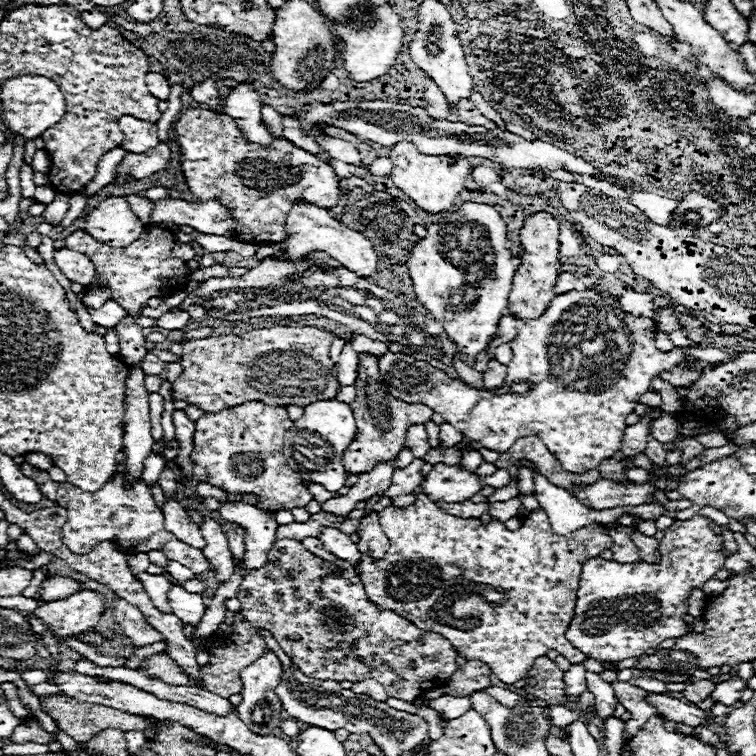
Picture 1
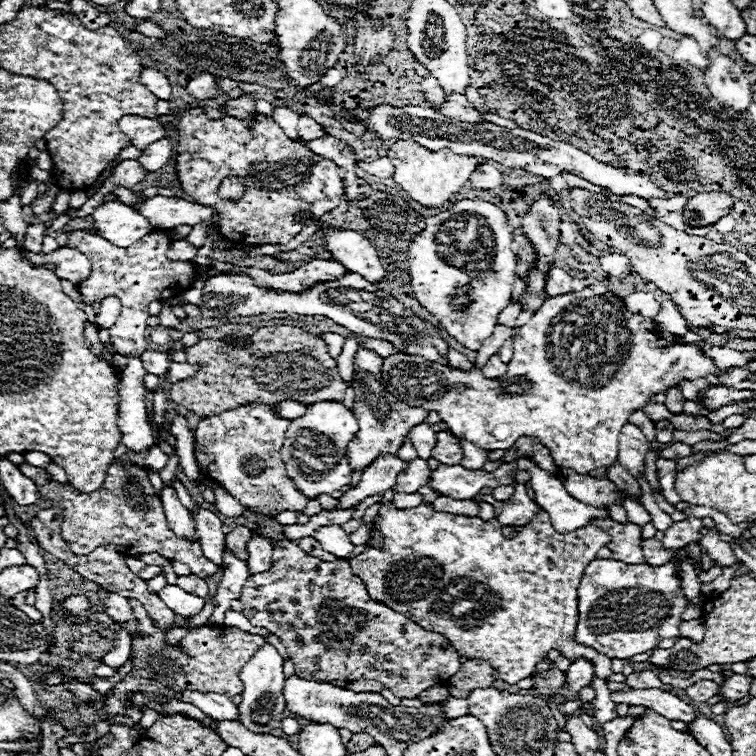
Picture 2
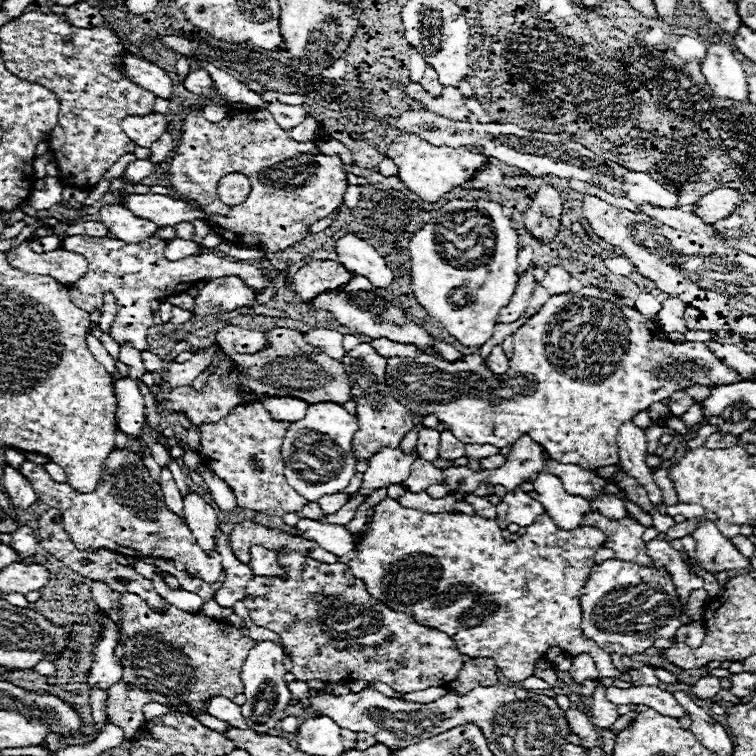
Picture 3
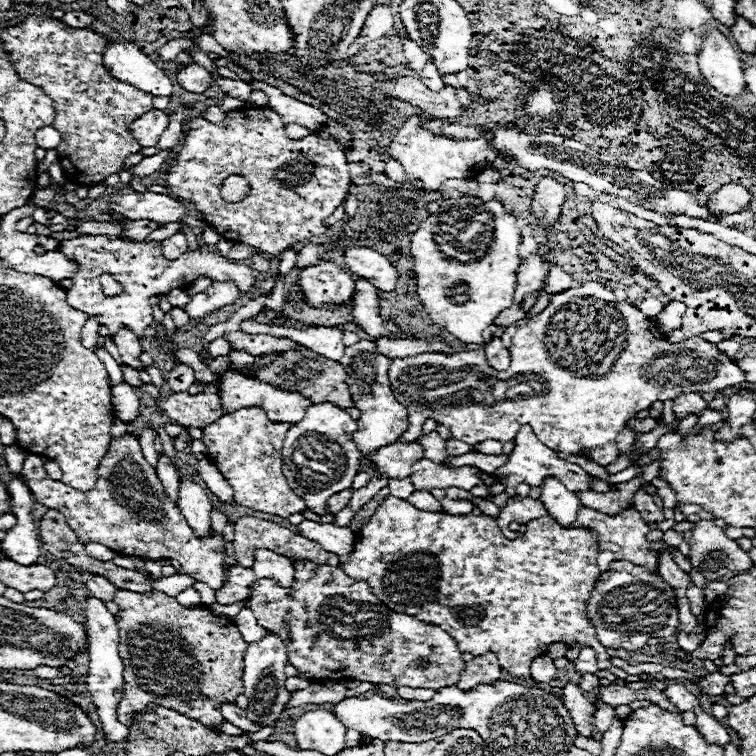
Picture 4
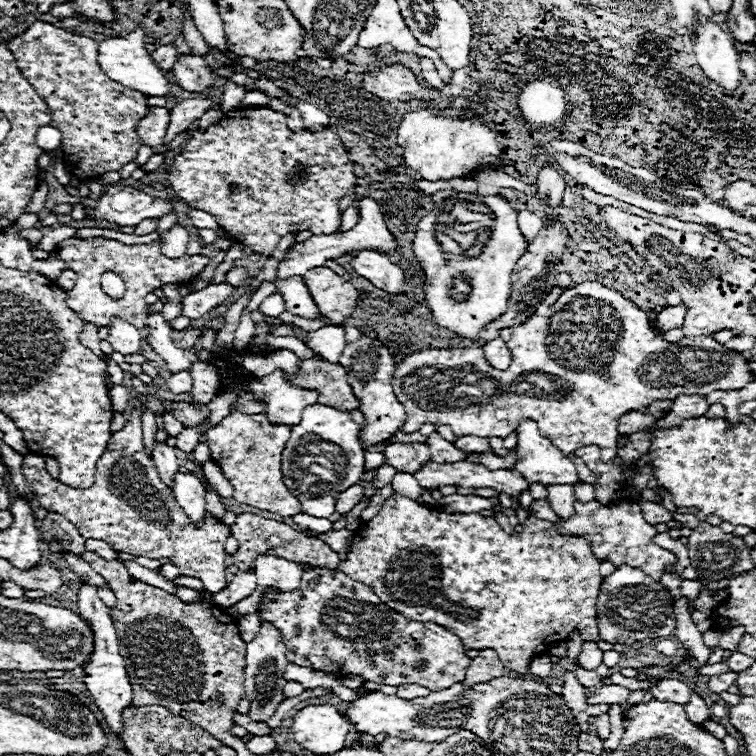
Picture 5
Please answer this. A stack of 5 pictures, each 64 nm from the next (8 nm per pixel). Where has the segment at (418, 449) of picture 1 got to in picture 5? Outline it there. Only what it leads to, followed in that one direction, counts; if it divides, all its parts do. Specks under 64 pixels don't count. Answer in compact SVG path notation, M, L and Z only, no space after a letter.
M438 432L430 434L430 438L428 438L426 444L428 444L430 452L432 452L432 460L436 460L438 464L452 464L452 460L462 462L462 460L468 458L468 452L456 448L452 442L444 440Z

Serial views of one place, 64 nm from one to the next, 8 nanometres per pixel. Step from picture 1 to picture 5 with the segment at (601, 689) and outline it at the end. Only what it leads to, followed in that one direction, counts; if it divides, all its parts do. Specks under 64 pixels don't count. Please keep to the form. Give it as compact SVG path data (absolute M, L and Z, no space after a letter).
M600 714L600 716L596 718L594 726L596 726L596 736L598 736L600 740L606 740L606 738L610 736L610 722L608 722L608 714Z

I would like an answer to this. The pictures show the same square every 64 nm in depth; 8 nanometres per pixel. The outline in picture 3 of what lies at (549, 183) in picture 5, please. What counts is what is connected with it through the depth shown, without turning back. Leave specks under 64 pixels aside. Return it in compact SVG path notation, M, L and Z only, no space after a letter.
M542 184L526 210L526 228L534 238L550 242L558 234L562 214L560 192L552 184Z

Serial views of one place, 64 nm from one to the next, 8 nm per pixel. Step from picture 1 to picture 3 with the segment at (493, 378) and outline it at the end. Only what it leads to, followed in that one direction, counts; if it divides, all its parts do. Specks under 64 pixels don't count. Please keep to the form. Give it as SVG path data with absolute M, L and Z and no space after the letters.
M496 344L494 348L492 348L492 352L490 352L490 356L486 358L486 366L494 372L494 374L504 374L506 370L508 370L508 358L506 358L506 354L504 354L504 350L502 350L502 346L500 344Z

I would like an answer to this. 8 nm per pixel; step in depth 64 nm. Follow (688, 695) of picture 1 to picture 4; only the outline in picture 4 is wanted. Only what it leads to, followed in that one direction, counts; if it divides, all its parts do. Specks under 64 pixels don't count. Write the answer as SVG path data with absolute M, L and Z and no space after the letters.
M720 672L716 674L706 674L704 680L700 680L700 688L704 694L710 694L710 696L718 696L718 694L724 694L724 688L726 684L730 684L730 676L724 676Z

